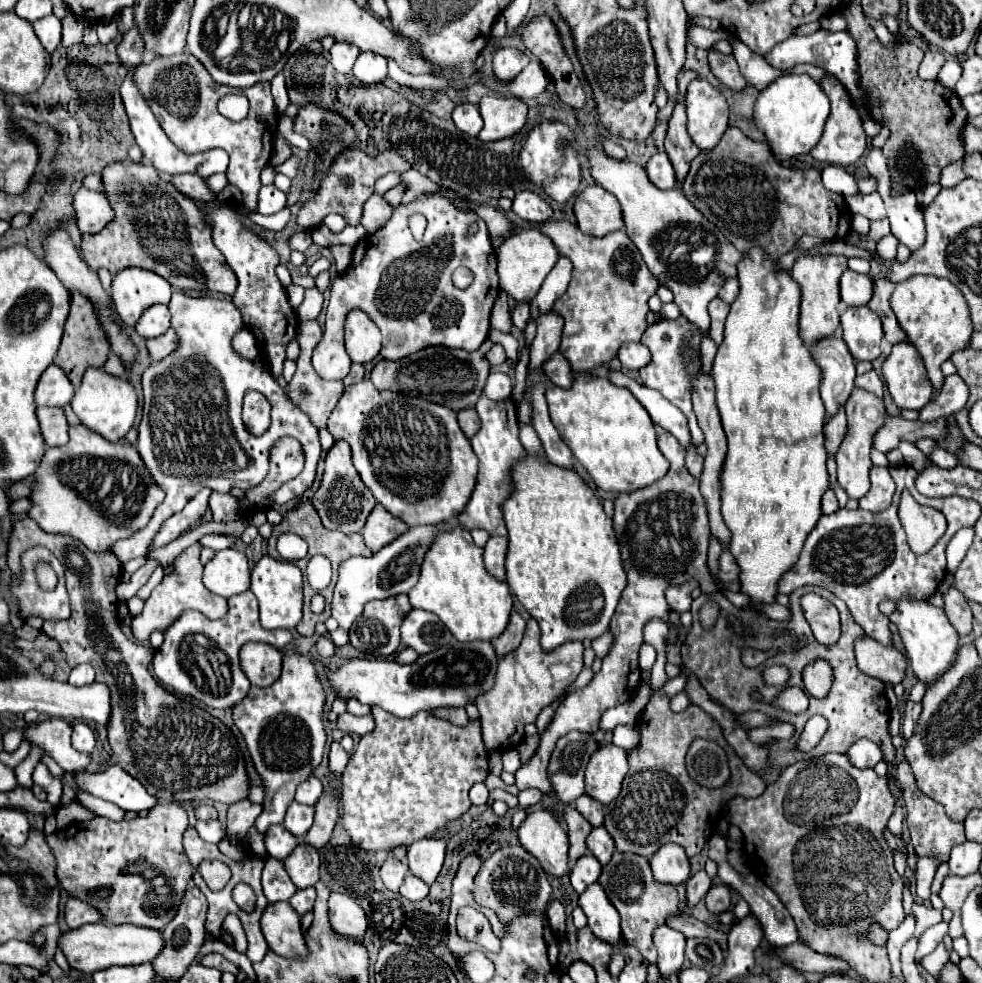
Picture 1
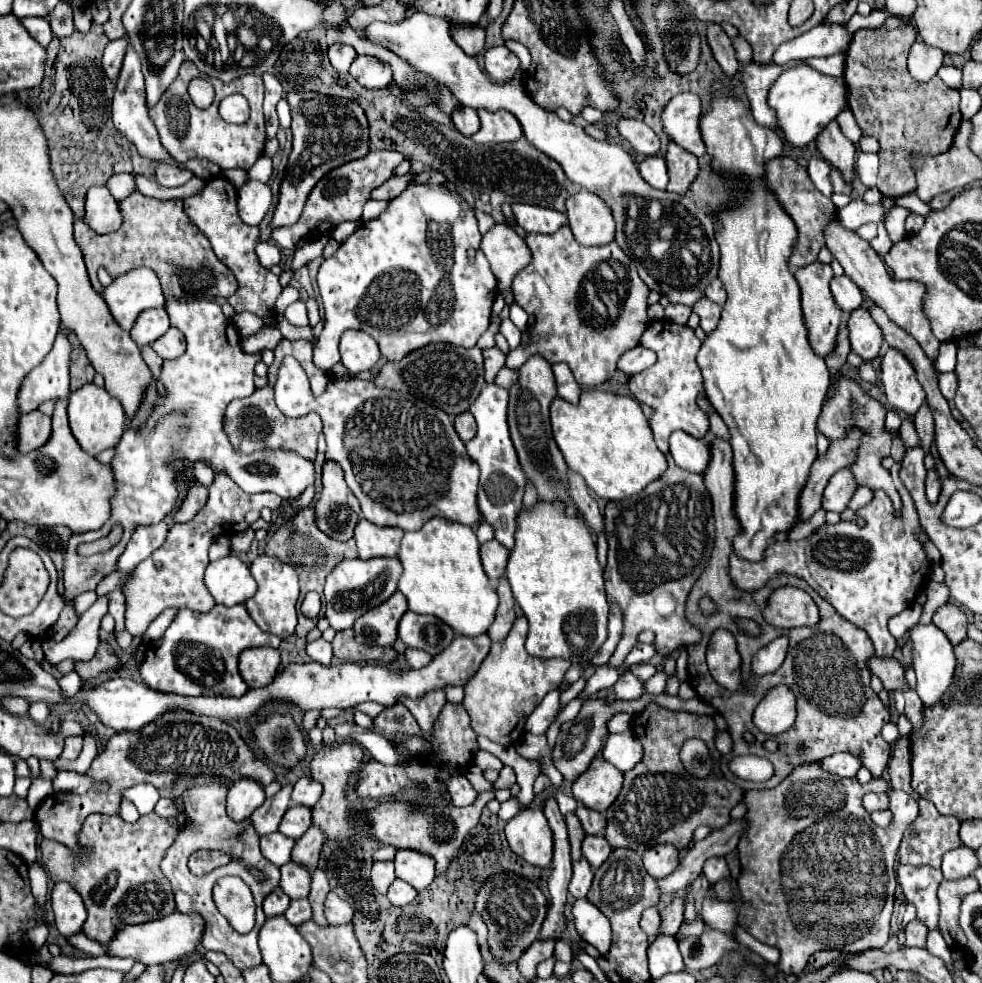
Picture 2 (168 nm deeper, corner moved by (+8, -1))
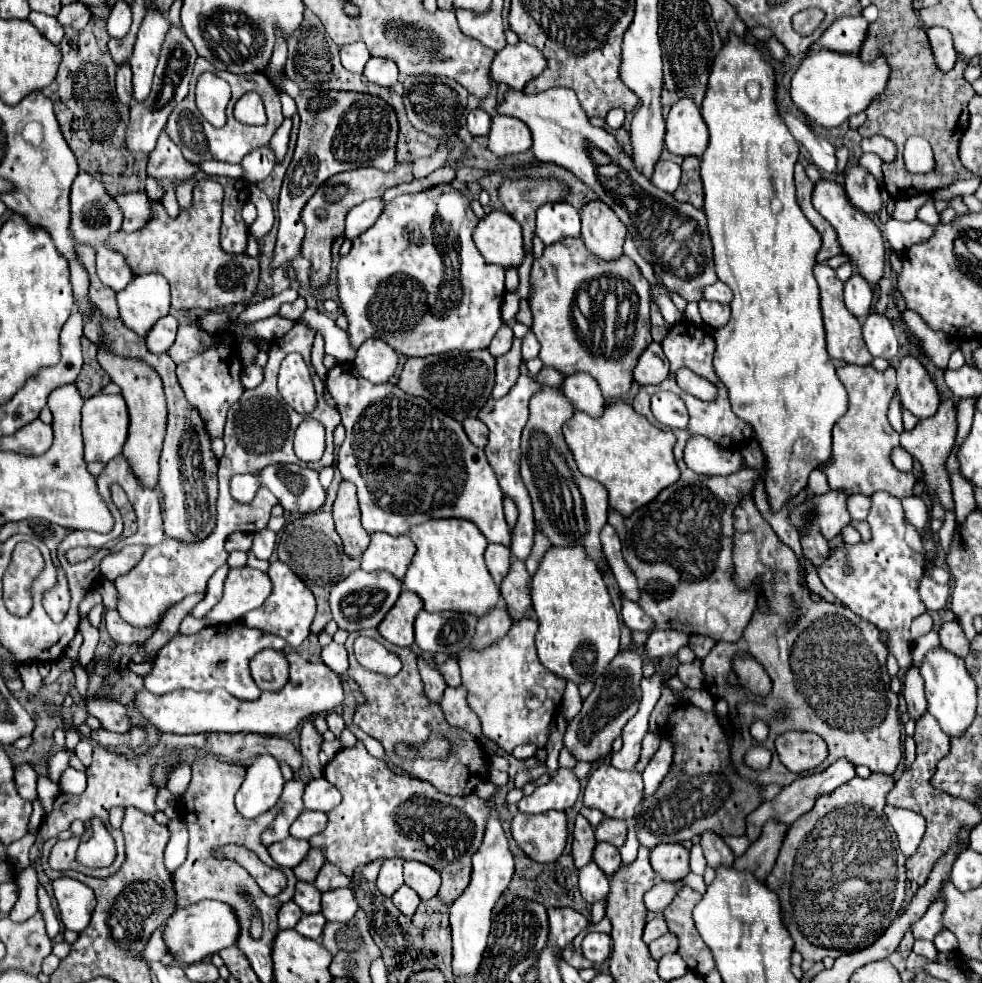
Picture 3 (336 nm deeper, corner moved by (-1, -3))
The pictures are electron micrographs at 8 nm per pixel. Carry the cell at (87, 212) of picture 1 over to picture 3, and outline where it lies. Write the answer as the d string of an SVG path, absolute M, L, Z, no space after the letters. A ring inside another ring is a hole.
M145 192L119 194L119 196L115 196L115 200L123 208L123 216L125 216L123 230L125 232L135 232L151 220L151 202Z

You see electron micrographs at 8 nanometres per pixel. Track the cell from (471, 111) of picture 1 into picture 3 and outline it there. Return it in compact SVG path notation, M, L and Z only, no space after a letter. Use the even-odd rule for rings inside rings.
M475 108L467 114L467 126L473 136L487 136L491 128L491 116L483 108Z

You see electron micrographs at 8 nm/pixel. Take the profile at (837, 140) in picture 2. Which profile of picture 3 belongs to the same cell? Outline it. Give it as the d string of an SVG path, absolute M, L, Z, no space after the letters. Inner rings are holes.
M853 166L845 174L845 190L855 208L865 214L879 214L883 208L877 180L863 168Z

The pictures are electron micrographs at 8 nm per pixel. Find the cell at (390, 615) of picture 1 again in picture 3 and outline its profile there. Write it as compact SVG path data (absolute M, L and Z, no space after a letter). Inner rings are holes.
M403 590L397 604L387 612L383 624L379 626L381 636L395 646L411 646L415 642L413 622L423 610L423 600L409 590Z

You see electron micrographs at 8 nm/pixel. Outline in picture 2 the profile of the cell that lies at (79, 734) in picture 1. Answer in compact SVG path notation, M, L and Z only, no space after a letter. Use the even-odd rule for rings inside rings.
M70 736L70 738L66 738L66 746L64 746L64 752L62 752L62 758L74 760L74 758L78 758L80 750L82 750L82 736Z

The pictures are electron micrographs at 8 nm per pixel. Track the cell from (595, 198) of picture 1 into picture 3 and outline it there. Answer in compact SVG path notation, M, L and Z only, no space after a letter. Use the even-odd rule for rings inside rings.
M601 200L581 208L581 240L593 256L607 262L617 260L623 254L625 234L625 224Z

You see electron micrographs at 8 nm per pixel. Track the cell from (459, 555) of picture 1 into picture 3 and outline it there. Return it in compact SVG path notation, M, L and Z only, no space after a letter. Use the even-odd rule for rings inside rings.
M431 518L409 528L407 536L417 546L417 552L407 570L403 586L423 598L427 612L457 610L483 616L487 608L493 608L499 602L499 588L491 580L483 560L487 538L475 524L463 518Z

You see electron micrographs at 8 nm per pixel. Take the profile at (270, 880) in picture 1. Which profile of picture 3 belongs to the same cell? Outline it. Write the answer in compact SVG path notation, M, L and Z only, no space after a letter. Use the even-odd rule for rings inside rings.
M295 902L283 904L283 908L279 910L279 928L281 930L293 928L301 920L301 916L303 916L303 912L301 912L301 908Z

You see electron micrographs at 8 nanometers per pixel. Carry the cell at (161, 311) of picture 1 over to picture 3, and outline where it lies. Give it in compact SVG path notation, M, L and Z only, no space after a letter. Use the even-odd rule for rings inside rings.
M167 314L159 318L159 322L155 322L151 332L145 336L147 348L151 348L151 352L155 354L167 352L175 342L175 334L177 334L177 320L171 314Z

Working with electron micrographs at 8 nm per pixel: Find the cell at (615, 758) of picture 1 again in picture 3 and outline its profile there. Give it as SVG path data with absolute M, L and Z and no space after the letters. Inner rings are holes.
M611 764L597 766L587 780L583 802L587 808L601 810L607 818L631 820L643 800L643 780L631 770L617 770Z

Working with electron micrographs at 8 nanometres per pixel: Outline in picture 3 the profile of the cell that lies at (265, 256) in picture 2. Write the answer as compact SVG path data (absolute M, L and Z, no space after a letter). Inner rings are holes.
M251 186L251 202L257 208L257 220L249 228L257 238L266 235L273 226L273 206L265 192L261 192L257 186Z

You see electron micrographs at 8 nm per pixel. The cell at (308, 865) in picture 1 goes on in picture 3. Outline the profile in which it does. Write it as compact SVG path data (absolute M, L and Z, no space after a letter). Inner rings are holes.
M297 882L297 890L295 890L293 900L305 914L321 912L321 892L313 884Z

